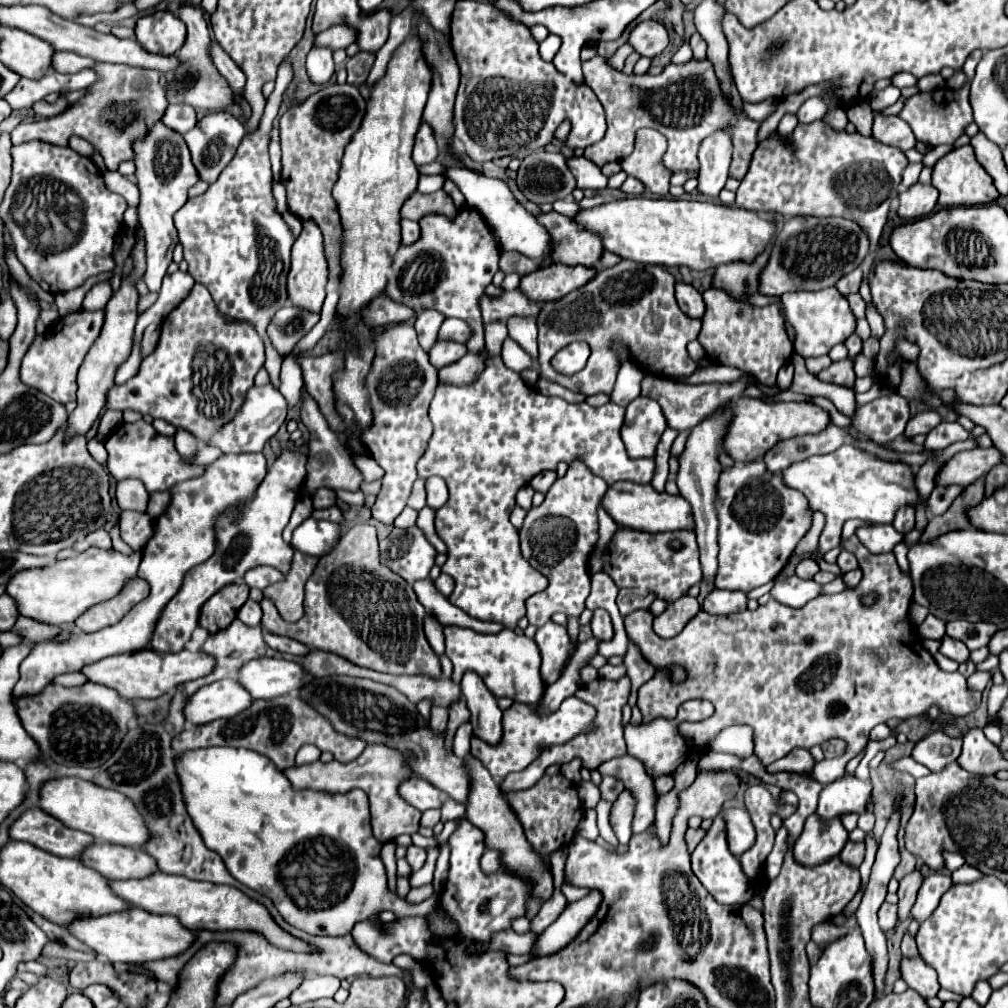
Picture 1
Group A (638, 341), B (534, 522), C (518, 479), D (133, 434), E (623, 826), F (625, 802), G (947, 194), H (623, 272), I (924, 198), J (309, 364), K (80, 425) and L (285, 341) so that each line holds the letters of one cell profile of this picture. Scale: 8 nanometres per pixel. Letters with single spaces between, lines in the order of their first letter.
A H
B
C
D
E F
G
I
J
K
L

